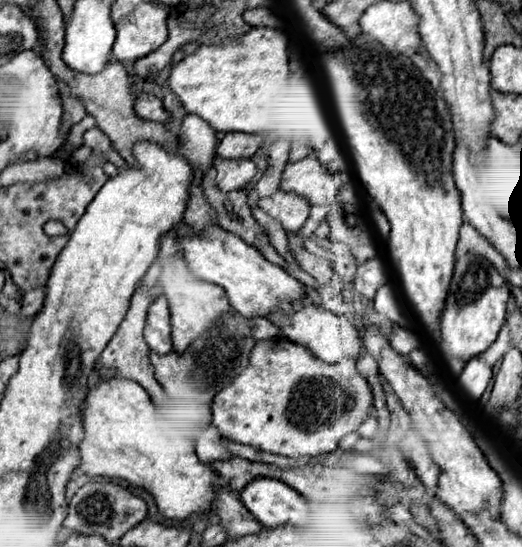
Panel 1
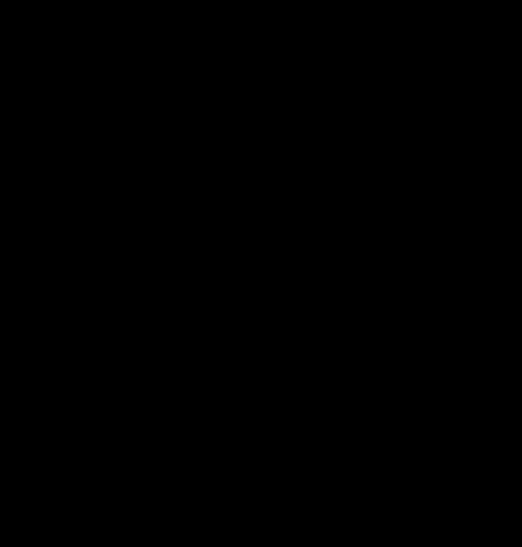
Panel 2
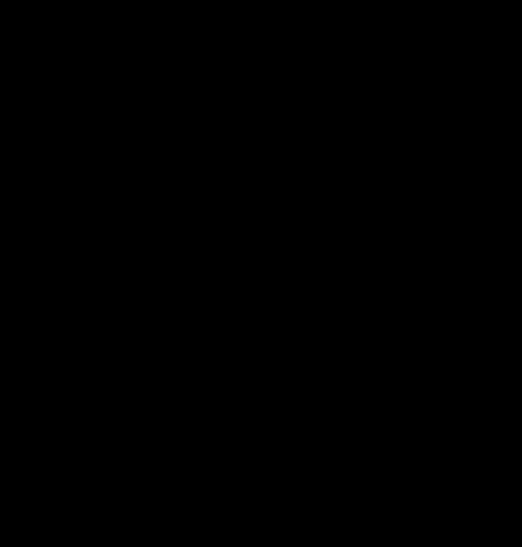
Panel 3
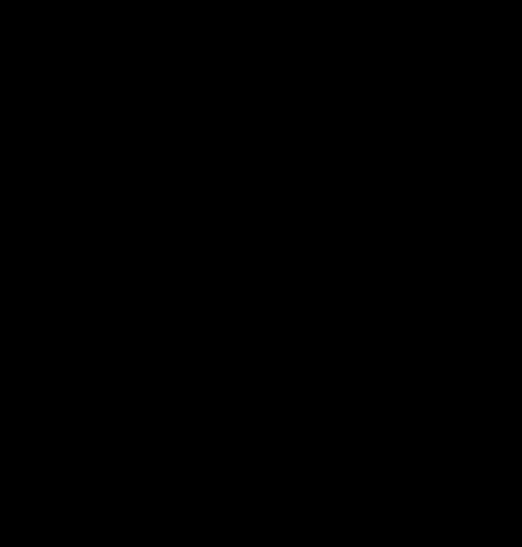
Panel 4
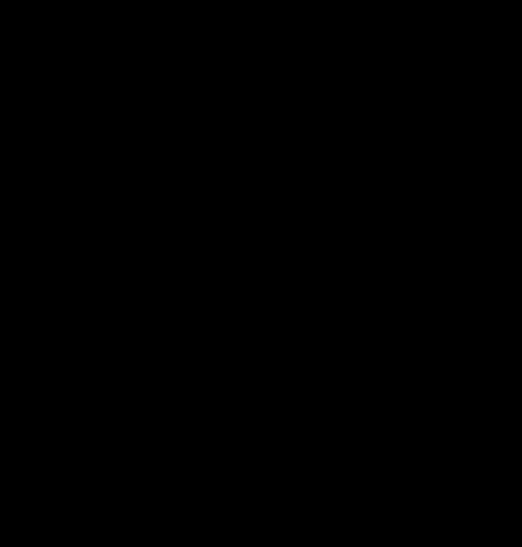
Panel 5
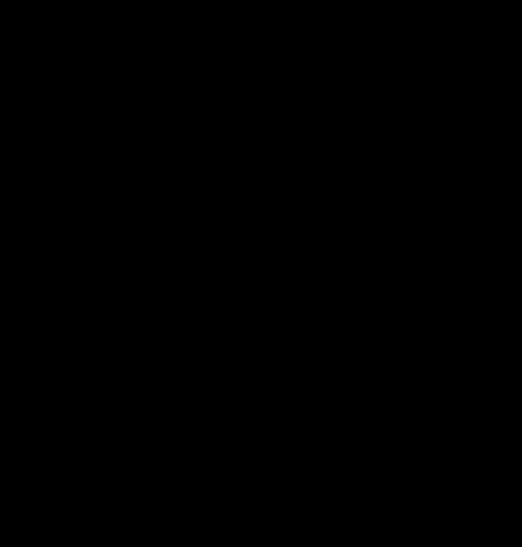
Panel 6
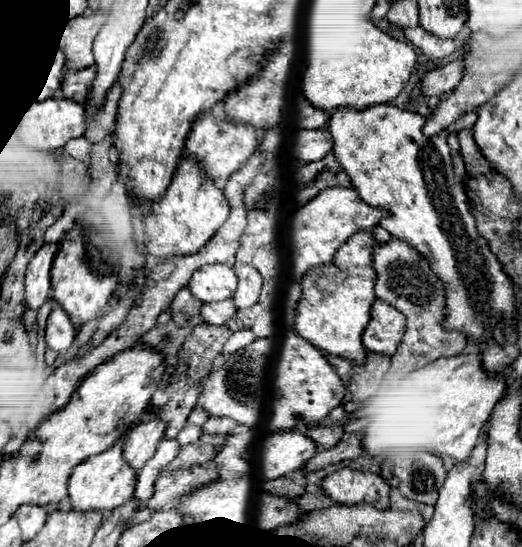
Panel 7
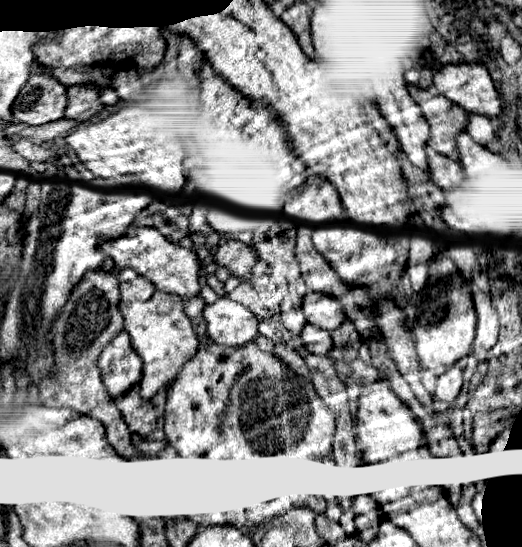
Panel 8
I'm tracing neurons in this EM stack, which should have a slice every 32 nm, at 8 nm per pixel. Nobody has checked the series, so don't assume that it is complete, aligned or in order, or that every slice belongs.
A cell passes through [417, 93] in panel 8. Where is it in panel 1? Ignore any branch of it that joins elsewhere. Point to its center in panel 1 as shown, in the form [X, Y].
[515, 115]

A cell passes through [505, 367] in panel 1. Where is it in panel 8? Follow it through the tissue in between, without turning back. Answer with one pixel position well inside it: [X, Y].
[488, 326]

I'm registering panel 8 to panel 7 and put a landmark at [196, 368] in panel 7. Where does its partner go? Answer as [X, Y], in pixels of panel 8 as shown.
[334, 407]

